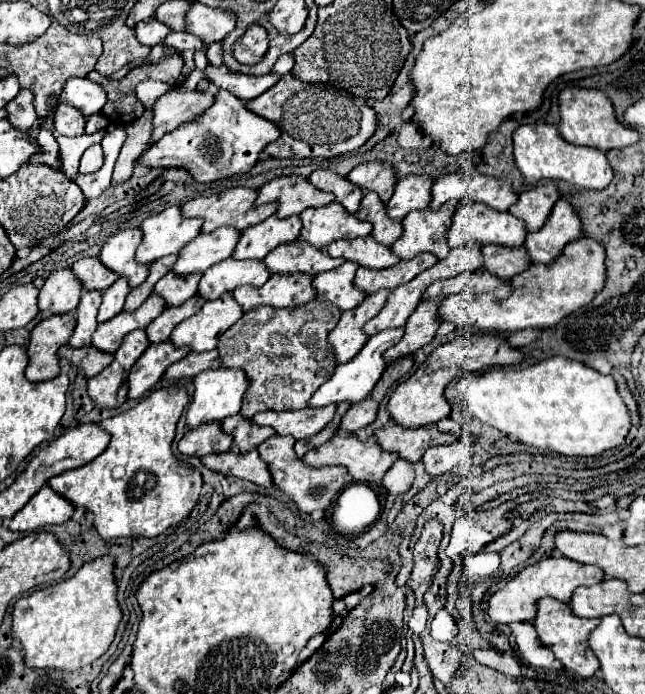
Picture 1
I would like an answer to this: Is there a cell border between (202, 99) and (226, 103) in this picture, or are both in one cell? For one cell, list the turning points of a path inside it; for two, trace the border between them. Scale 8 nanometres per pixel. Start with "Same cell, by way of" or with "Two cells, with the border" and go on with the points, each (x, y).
Two cells, with the border (150, 144), (159, 140), (165, 133), (177, 129), (179, 125), (199, 117), (203, 111), (214, 105), (217, 91)

